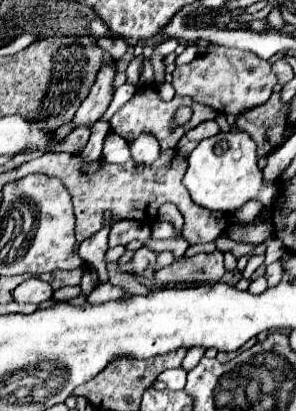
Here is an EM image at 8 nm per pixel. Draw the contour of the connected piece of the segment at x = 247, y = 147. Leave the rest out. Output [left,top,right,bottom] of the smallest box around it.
[183,131,279,213]

